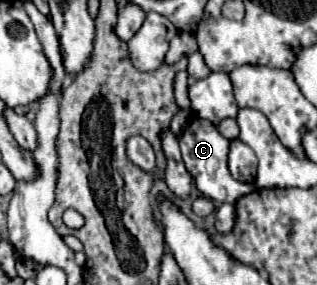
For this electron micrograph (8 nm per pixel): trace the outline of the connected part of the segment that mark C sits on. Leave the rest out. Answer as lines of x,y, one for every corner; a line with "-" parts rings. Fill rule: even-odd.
193,116
189,128
179,136
179,146
181,146
181,154
183,154
183,162
189,170
189,174
193,176
199,192
215,202
229,202
235,204
241,196
249,194
255,190
253,184
241,184
239,180
235,180
227,168
227,154
229,154
229,140
223,138
215,124
211,124
209,120
197,118

